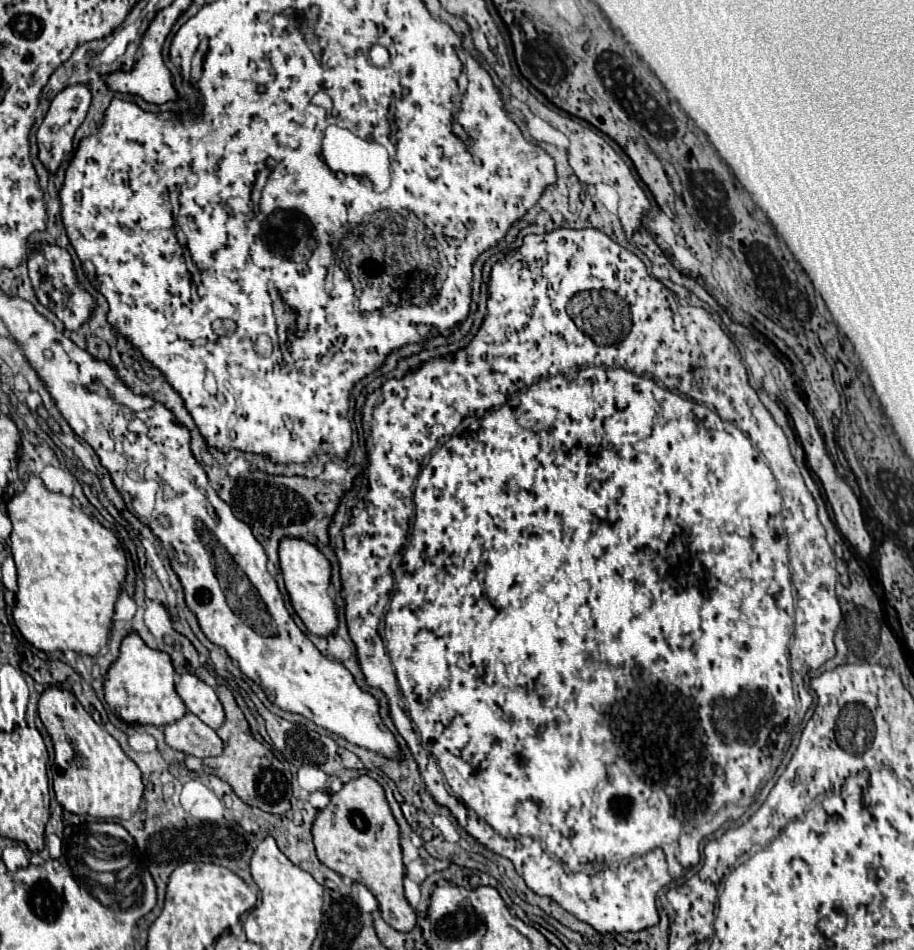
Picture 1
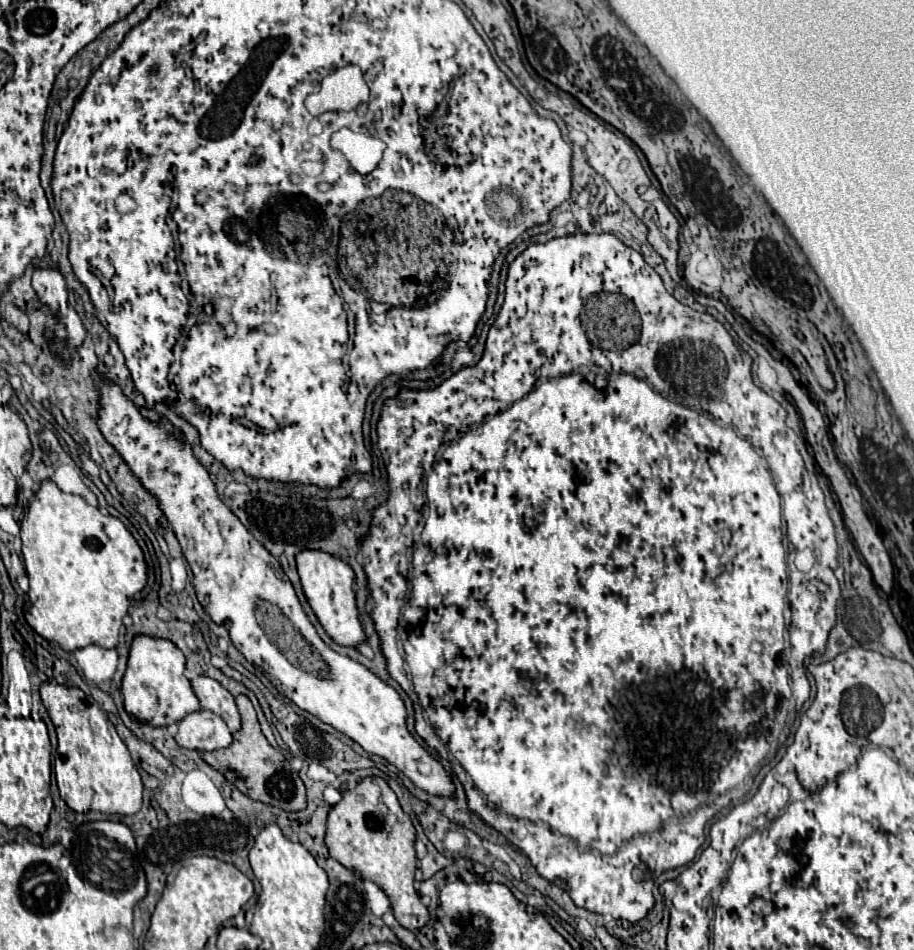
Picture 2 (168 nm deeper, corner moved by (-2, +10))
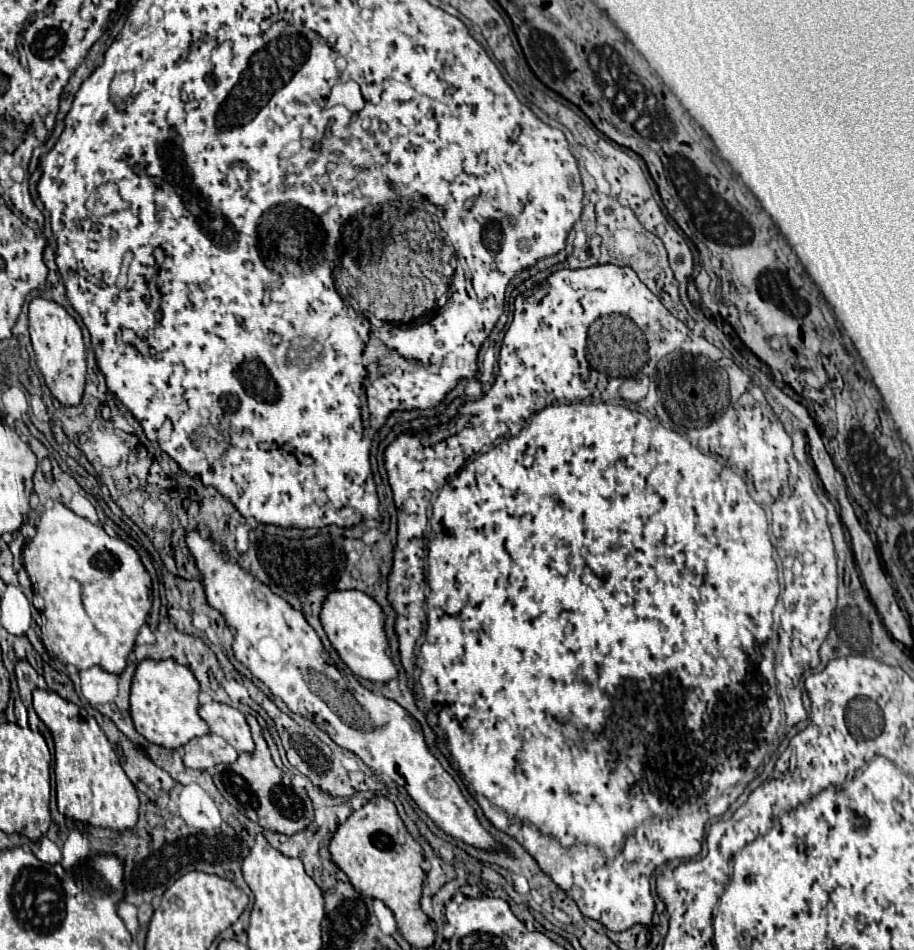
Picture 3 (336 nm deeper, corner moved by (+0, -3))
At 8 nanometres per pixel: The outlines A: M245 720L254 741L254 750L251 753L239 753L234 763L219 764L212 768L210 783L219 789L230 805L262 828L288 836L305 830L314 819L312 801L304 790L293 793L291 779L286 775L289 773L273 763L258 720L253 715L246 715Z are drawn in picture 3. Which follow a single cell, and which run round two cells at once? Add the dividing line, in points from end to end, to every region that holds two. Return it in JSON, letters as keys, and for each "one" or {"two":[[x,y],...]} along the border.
{"A":"one"}

